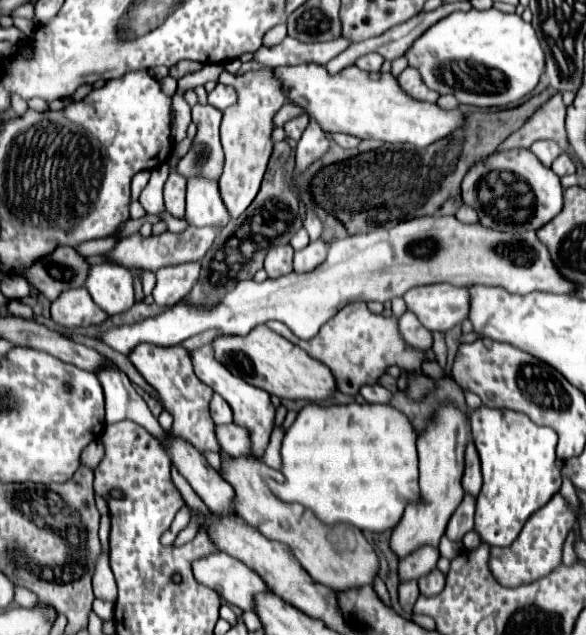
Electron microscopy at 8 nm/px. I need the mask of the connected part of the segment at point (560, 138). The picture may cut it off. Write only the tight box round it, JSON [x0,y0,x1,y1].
[496,94,568,152]

